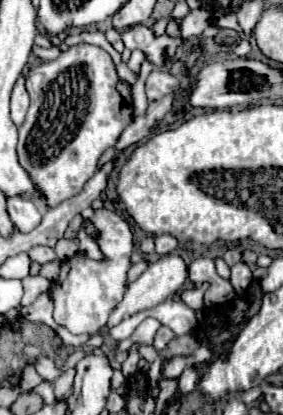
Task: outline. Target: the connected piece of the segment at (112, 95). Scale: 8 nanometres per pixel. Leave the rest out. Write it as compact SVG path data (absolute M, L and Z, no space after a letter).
M89 43L71 45L67 51L61 51L55 61L43 61L31 67L25 77L25 87L31 97L31 107L25 123L19 127L19 163L25 171L29 171L35 185L45 193L47 207L53 207L83 189L85 181L89 181L89 177L93 177L97 171L101 155L117 143L121 131L131 123L131 87L119 79L109 53Z

